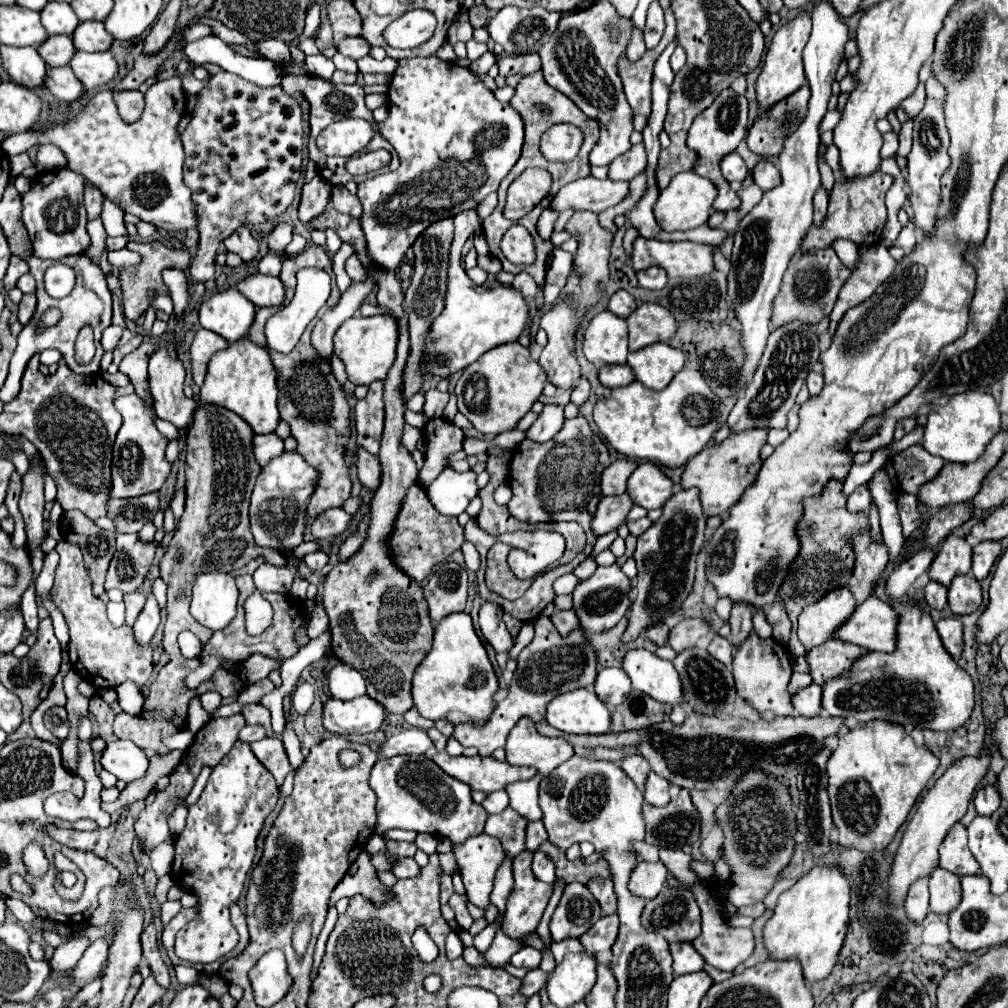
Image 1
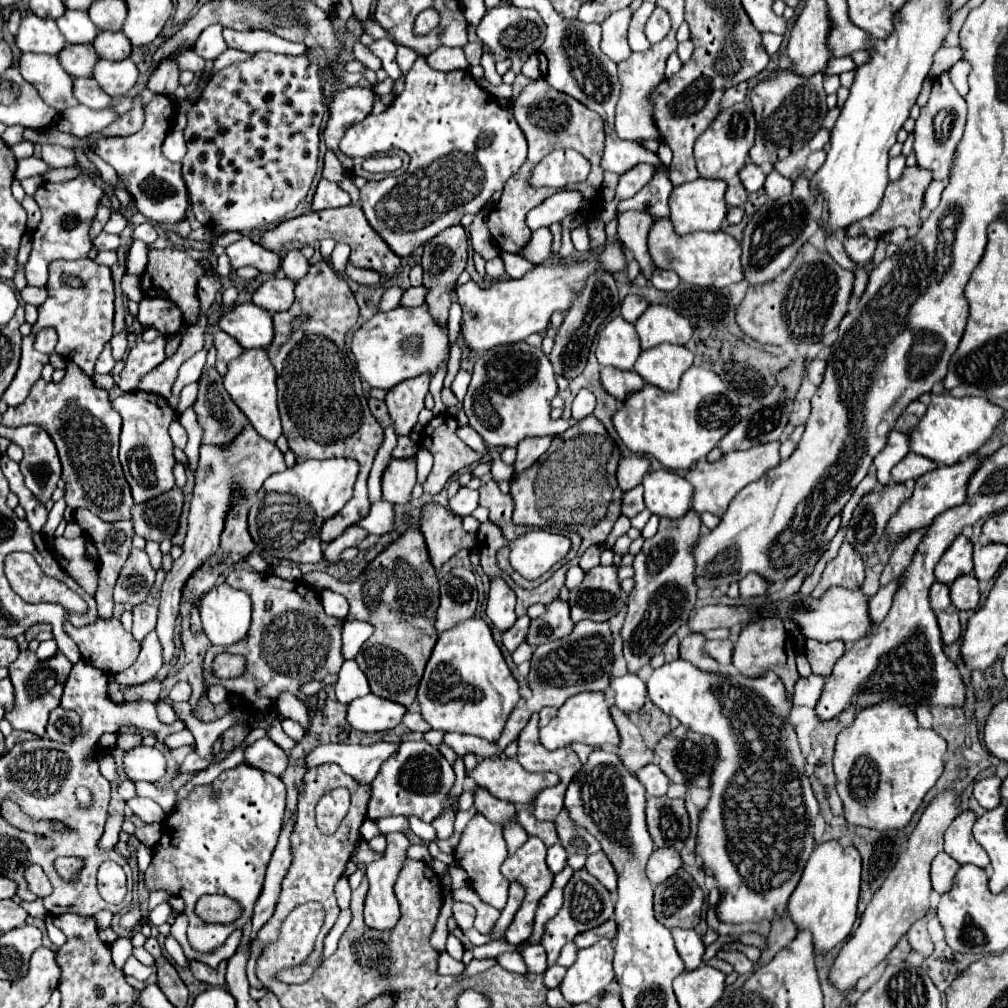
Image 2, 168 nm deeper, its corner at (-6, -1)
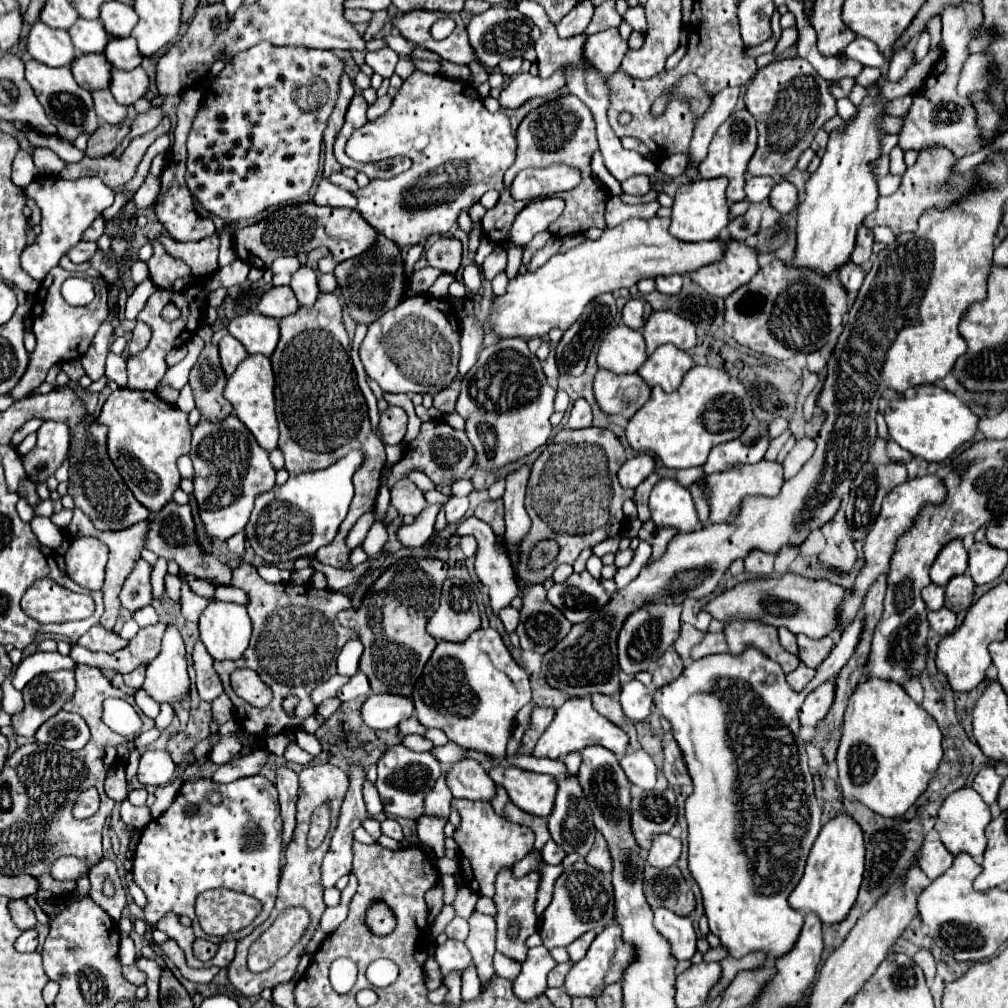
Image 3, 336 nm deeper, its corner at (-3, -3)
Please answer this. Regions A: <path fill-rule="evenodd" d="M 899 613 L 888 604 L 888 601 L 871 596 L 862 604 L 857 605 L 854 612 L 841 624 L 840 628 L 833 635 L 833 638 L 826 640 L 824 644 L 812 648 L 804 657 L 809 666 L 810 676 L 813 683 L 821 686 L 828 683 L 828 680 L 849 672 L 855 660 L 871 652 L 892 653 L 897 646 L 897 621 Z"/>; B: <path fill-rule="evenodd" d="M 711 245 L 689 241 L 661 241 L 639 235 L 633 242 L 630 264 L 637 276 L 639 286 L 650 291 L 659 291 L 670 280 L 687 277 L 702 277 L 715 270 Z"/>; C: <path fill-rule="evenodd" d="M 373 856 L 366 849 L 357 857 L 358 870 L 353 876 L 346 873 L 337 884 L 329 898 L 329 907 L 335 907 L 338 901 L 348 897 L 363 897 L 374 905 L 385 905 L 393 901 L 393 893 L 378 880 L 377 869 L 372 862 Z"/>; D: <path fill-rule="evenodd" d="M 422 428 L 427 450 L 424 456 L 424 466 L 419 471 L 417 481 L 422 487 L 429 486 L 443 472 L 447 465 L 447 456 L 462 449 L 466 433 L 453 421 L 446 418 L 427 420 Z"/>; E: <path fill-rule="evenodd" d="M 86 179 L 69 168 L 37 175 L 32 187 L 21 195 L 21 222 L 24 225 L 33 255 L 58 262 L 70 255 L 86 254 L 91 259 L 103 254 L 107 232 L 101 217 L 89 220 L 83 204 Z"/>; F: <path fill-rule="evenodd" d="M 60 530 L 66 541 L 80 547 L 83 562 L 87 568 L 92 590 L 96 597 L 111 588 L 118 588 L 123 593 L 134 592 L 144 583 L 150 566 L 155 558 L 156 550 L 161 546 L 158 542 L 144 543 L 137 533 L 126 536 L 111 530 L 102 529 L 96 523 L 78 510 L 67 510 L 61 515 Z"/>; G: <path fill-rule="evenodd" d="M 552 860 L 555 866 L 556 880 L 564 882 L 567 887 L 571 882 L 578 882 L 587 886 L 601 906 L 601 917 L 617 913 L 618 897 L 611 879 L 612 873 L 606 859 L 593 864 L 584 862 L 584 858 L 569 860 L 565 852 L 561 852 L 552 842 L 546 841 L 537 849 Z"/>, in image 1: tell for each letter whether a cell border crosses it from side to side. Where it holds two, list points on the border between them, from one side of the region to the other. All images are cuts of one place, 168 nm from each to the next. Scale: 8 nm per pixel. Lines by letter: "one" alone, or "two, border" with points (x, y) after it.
A: two, border (833, 638), (836, 637), (856, 643), (869, 650)
B: two, border (635, 271), (650, 265), (658, 265), (670, 279)
C: one
D: one
E: two, border (89, 220), (86, 223), (86, 230), (90, 238), (90, 245), (85, 253)
F: two, border (117, 535), (115, 537), (114, 553), (104, 579), (105, 590)
G: two, border (610, 879), (594, 876), (587, 885)

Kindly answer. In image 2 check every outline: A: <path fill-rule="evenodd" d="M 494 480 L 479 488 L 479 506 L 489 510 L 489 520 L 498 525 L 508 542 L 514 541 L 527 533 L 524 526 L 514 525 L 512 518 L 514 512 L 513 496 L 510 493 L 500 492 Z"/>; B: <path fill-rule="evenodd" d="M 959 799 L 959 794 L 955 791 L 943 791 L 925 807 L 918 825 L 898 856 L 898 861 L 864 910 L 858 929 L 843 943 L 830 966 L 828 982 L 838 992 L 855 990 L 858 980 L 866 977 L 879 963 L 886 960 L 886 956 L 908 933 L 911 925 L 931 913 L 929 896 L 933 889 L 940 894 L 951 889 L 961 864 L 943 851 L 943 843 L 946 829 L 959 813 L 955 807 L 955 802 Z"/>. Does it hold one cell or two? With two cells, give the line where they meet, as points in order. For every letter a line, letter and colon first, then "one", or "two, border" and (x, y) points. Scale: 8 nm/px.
A: one
B: two, border (942, 851), (930, 863), (929, 878), (933, 888)

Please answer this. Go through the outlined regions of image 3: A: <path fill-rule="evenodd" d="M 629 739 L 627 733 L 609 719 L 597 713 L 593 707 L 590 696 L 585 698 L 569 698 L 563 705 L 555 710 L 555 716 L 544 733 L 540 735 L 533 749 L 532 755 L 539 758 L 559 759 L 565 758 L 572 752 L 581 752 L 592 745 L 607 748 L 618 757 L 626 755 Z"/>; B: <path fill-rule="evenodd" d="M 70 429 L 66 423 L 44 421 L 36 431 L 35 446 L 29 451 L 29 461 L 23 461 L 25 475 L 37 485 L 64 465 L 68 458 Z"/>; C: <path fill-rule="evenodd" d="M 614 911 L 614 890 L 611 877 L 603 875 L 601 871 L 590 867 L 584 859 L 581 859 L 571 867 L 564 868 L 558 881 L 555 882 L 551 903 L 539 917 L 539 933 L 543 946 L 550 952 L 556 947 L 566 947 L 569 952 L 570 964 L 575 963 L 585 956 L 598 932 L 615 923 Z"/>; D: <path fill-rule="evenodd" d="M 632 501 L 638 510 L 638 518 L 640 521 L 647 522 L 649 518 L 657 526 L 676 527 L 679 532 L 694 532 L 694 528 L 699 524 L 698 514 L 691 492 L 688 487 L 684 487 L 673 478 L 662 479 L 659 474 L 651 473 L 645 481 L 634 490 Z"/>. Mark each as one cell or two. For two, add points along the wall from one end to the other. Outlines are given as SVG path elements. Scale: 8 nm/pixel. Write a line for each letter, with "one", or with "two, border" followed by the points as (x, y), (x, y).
A: one
B: one
C: two, border (597, 932), (592, 929), (586, 930), (566, 947)
D: two, border (661, 477), (652, 486), (648, 496), (647, 506), (650, 517)

